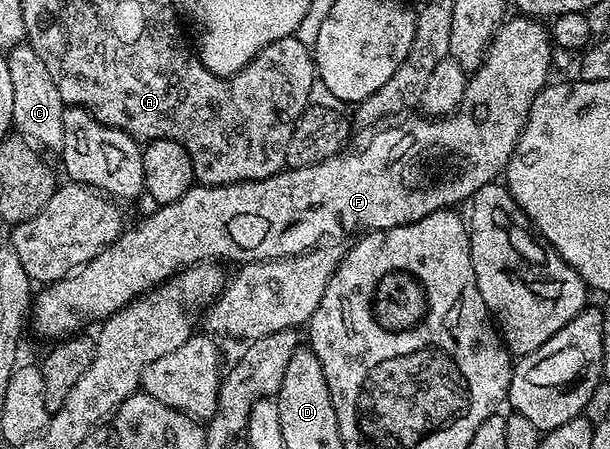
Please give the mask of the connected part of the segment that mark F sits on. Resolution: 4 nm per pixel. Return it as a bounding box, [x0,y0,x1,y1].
[30,18,554,342]

